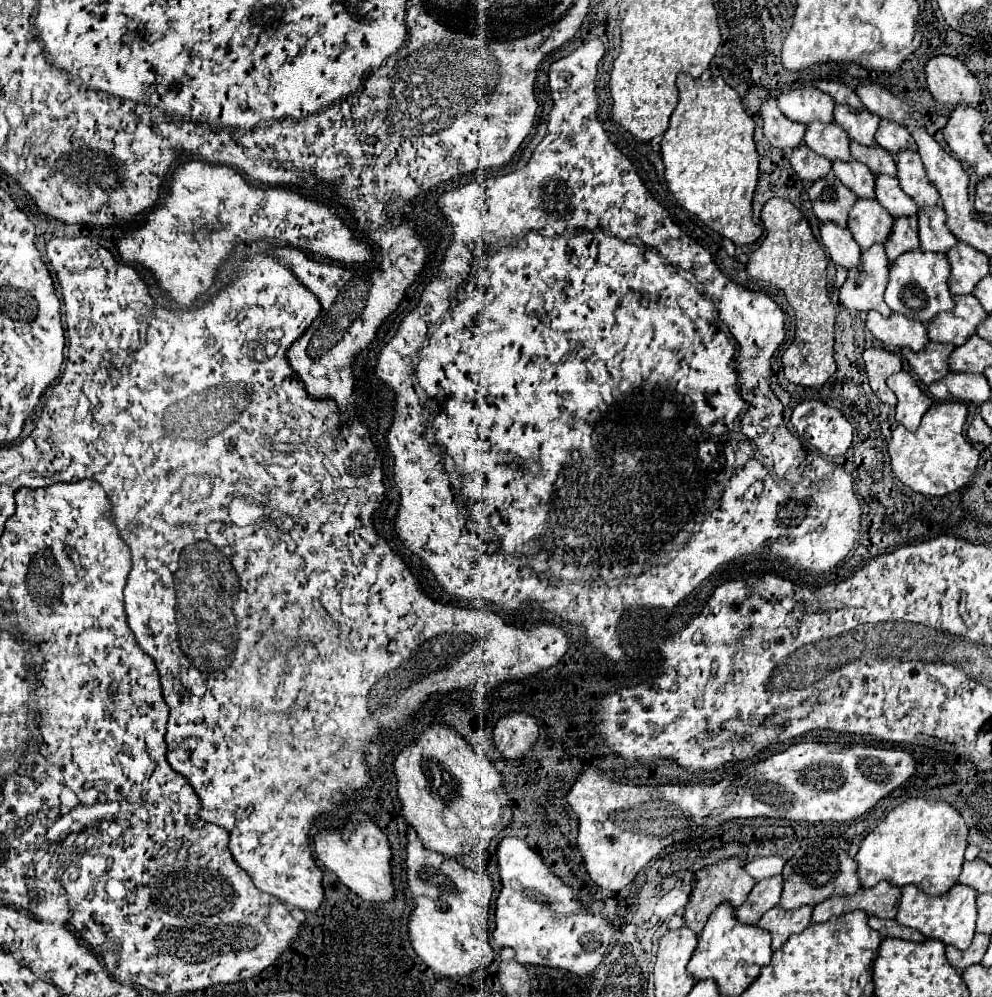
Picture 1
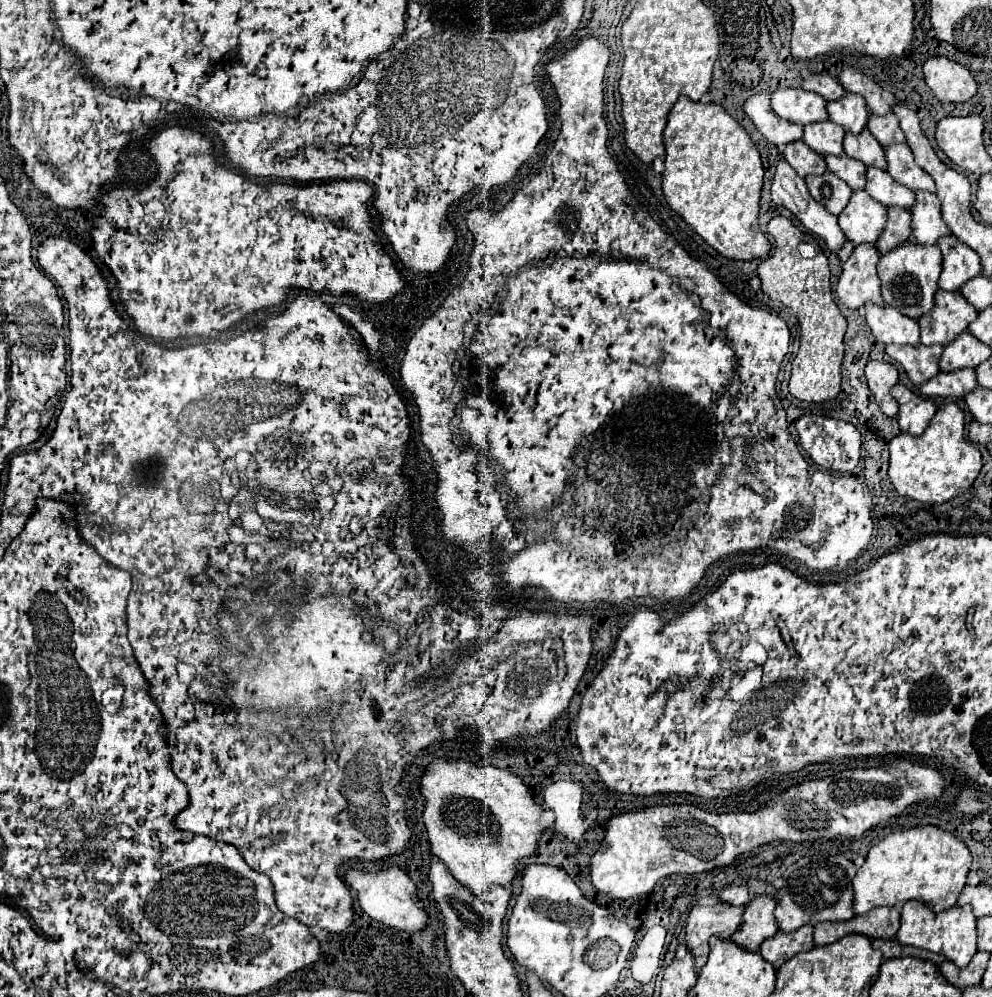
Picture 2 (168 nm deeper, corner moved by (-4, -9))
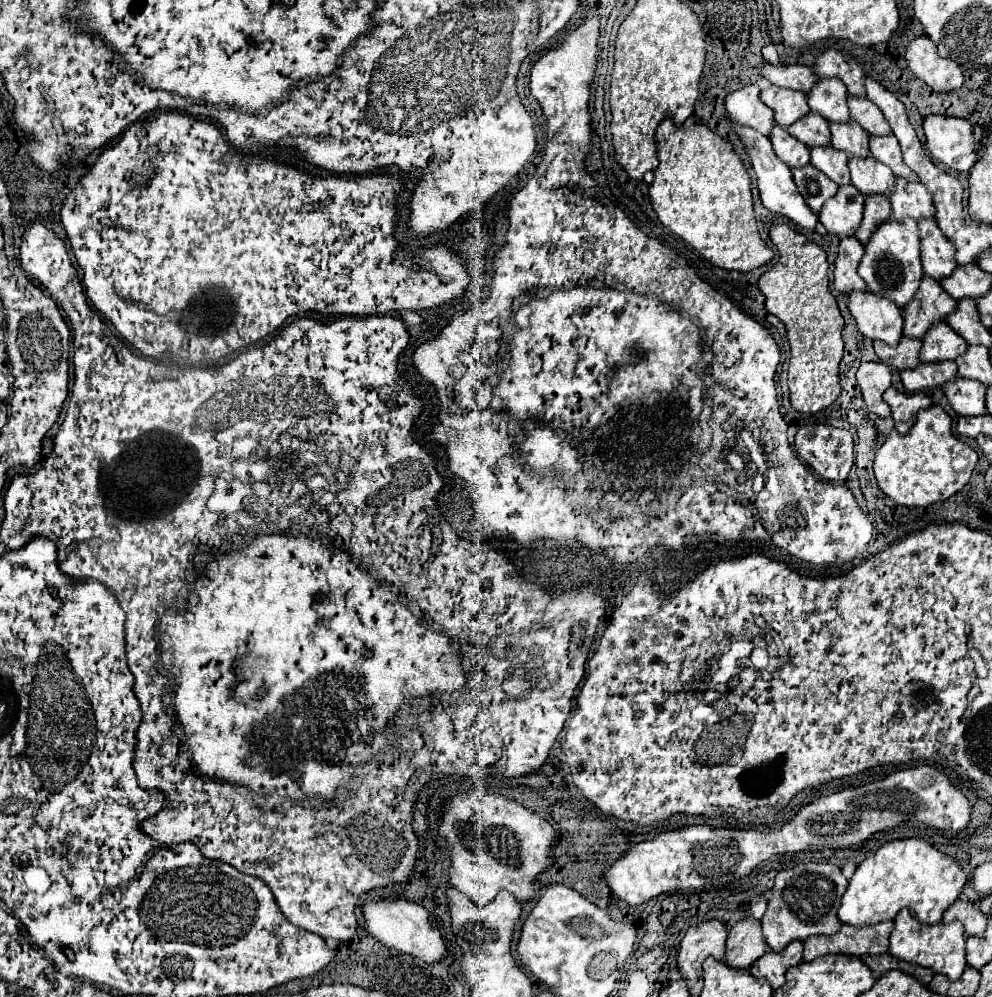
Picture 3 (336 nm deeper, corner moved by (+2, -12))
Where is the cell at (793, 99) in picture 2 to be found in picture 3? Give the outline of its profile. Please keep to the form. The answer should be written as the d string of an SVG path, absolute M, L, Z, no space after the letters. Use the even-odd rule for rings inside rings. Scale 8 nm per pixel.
M771 85L761 91L761 99L767 103L767 107L773 109L775 123L785 129L793 125L795 119L801 119L801 115L809 113L807 95L803 91L793 91L793 89Z

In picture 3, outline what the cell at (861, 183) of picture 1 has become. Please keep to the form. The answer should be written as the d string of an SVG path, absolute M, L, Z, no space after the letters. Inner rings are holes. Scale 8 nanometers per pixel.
M827 145L827 147L811 147L809 163L815 165L819 171L823 171L837 185L847 185L849 183L847 159L849 157L845 155L845 151L839 151Z

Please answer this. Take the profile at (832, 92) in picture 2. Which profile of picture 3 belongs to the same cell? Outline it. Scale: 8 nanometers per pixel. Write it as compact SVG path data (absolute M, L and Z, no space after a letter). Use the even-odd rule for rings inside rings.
M761 63L757 73L773 85L787 87L787 89L797 89L797 91L809 91L809 87L817 81L817 75L813 75L813 71L805 65Z

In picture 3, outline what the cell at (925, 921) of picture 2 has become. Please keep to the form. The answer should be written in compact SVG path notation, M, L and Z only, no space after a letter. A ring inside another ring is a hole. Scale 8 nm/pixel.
M903 909L897 917L895 917L895 929L891 933L891 949L889 953L901 961L909 961L909 963L917 963L921 967L931 969L933 973L941 973L945 975L949 981L957 981L957 977L965 971L967 961L965 961L965 931L961 927L961 923L953 921L949 925L945 923L937 923L937 925L923 925L917 923L917 919L913 919L909 915L909 909Z

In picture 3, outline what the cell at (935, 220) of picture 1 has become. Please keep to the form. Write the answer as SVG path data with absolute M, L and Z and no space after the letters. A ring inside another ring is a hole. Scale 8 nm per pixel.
M897 177L895 187L889 193L889 203L895 219L911 217L917 221L921 217L933 217L931 193L923 183L911 183Z

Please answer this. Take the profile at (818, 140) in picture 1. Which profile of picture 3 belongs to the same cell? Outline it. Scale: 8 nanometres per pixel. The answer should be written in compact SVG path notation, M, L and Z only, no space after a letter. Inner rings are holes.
M809 111L805 117L797 119L787 131L795 139L803 141L807 147L829 145L829 121L825 117L821 117L819 113Z

